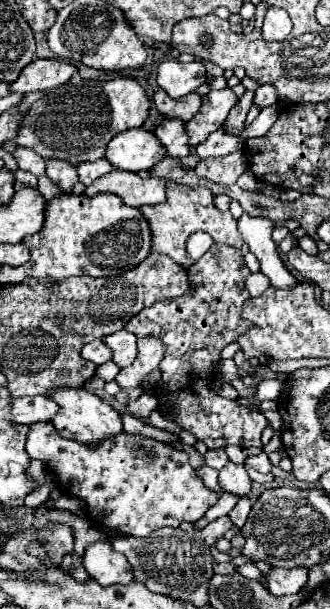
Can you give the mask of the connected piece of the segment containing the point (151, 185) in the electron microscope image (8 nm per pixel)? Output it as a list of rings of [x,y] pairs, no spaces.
[[[113,169],[105,177],[99,177],[93,181],[85,195],[93,197],[97,193],[115,193],[119,195],[125,205],[129,207],[141,207],[141,205],[153,205],[165,201],[165,179],[141,179],[137,173],[119,171]]]

